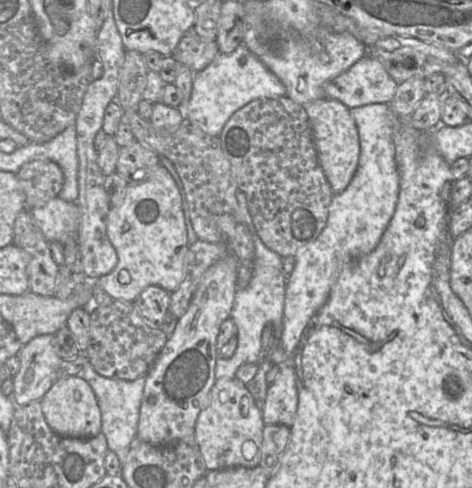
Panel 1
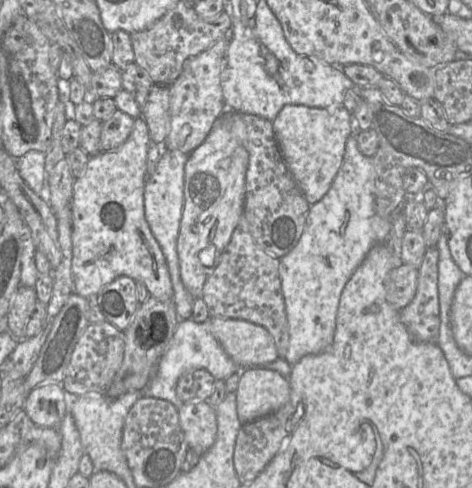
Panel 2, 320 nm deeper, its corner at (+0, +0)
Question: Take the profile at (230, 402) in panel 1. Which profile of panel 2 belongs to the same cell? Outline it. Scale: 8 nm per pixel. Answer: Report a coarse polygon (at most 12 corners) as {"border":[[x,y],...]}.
{"border":[[207,401],[184,403],[179,422],[199,454],[217,435],[216,412]]}

